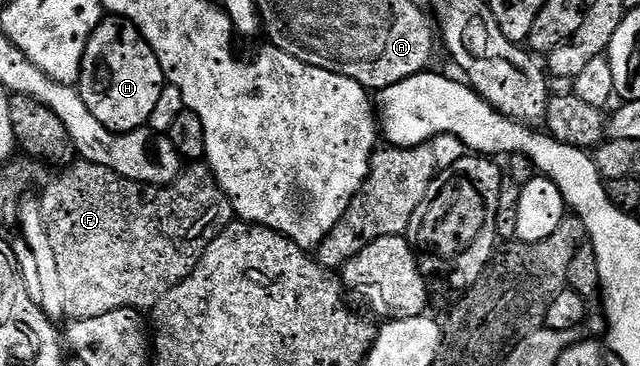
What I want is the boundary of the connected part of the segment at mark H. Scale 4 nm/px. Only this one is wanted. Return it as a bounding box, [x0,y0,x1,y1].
[87,16,165,132]

